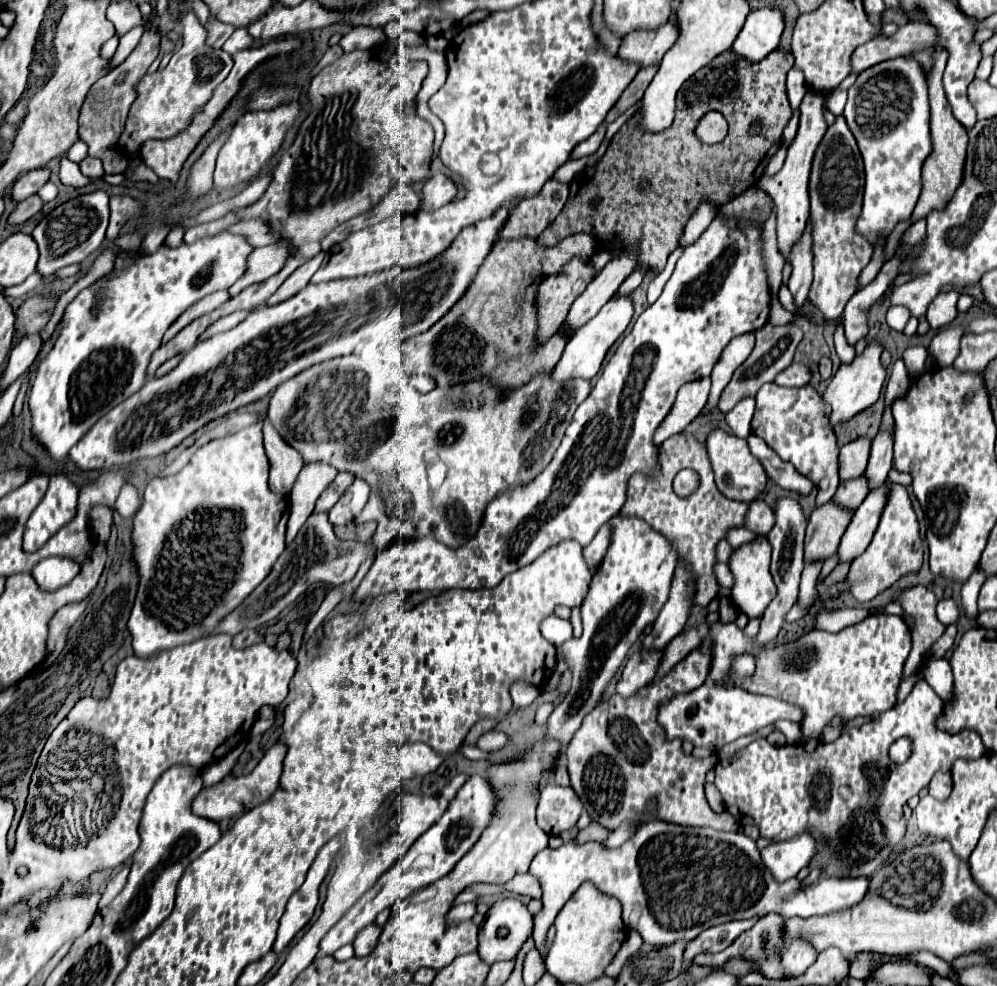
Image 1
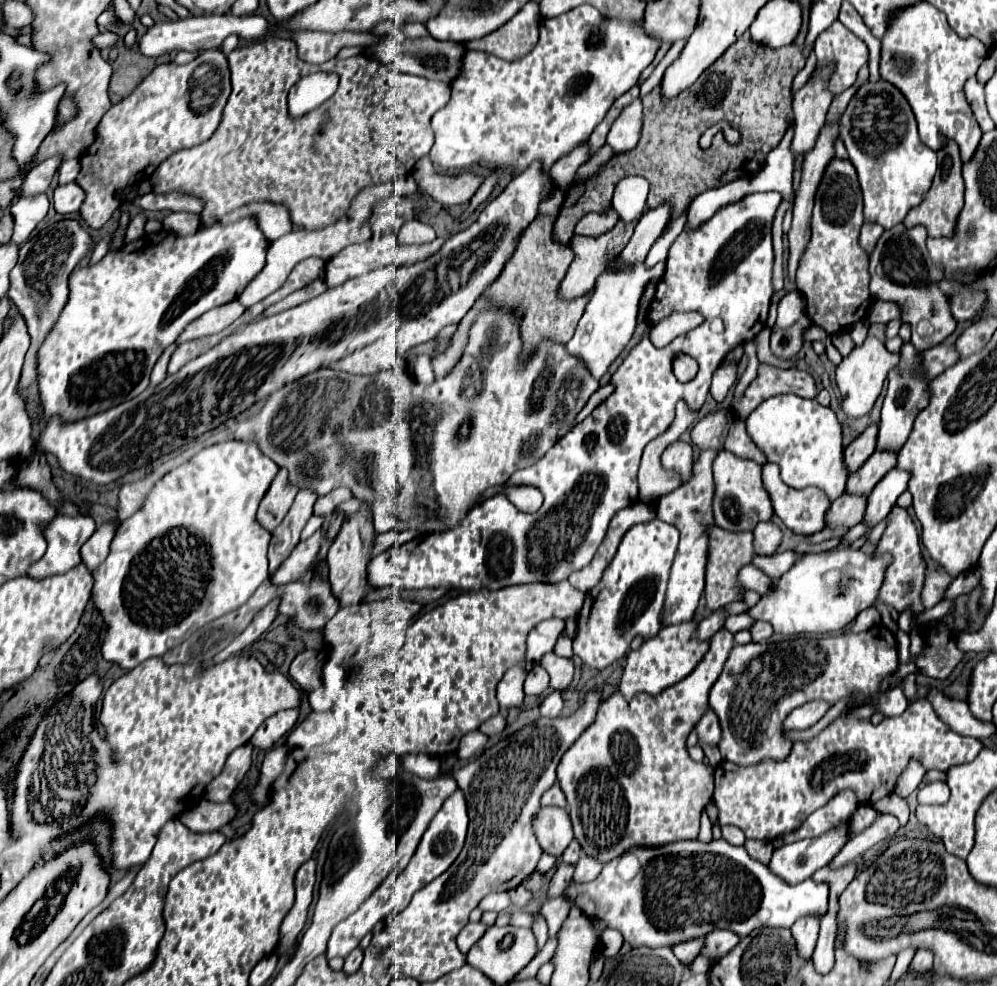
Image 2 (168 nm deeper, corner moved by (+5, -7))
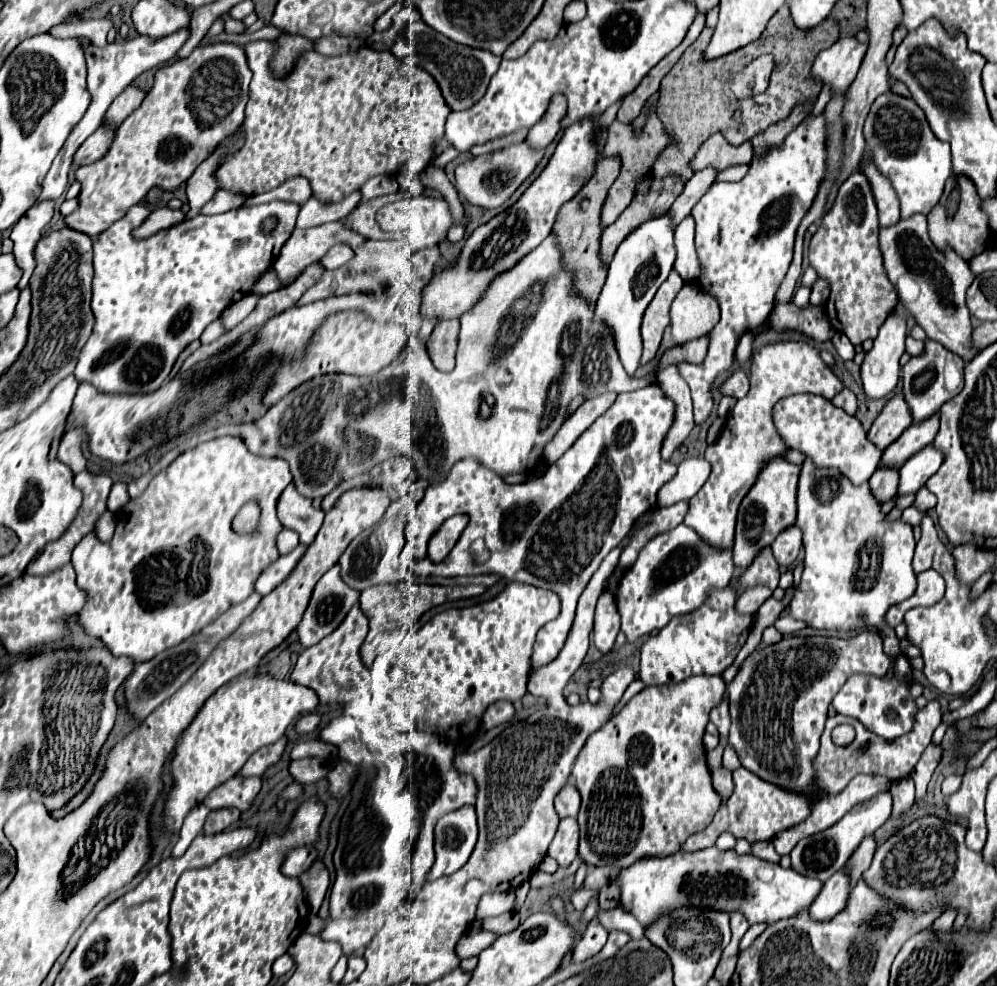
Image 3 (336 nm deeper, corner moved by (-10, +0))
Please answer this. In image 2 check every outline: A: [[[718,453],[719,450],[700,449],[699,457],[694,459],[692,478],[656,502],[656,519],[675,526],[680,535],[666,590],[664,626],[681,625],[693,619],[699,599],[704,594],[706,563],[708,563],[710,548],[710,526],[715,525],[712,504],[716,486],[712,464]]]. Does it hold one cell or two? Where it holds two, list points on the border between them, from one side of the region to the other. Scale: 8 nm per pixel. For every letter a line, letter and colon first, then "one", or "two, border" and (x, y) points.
A: one

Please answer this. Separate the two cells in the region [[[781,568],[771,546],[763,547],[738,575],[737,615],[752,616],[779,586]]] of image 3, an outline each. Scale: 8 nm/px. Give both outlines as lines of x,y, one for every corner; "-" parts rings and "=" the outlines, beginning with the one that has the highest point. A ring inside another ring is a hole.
771,546
763,547
738,575
739,591
744,592
756,586
774,590
779,586
780,575
781,568
774,558
=
756,586
751,589
738,591
736,598
735,610
737,615
752,616
757,613
760,605
766,601
771,595
772,590
766,586

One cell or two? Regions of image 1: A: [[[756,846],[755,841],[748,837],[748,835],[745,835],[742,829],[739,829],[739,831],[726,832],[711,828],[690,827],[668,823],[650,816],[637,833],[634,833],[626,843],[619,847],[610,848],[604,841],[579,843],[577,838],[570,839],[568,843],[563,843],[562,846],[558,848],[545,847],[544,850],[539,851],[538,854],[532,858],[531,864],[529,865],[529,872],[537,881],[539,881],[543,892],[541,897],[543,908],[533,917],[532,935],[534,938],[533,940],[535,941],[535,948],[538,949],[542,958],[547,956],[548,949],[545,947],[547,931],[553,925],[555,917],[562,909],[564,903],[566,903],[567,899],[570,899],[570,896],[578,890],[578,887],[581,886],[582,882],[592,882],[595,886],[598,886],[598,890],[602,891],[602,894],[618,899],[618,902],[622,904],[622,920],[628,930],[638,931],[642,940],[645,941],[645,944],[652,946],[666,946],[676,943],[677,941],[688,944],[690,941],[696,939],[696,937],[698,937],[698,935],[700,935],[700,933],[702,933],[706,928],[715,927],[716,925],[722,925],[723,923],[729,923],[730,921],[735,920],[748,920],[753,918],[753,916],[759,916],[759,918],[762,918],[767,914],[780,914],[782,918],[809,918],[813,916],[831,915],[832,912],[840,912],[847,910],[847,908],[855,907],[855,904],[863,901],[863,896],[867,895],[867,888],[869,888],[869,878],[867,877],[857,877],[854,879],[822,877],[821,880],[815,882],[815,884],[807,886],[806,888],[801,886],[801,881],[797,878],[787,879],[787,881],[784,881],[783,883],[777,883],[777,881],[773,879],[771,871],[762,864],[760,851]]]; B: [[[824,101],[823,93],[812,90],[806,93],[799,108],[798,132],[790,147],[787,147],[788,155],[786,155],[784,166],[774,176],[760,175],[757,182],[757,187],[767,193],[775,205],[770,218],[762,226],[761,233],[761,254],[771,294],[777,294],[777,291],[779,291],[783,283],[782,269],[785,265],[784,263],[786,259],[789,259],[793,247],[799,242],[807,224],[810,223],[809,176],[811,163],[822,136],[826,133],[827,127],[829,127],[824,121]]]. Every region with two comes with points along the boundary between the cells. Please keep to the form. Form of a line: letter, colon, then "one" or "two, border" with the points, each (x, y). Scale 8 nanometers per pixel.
A: one
B: two, border (774, 211), (776, 246), (786, 258)

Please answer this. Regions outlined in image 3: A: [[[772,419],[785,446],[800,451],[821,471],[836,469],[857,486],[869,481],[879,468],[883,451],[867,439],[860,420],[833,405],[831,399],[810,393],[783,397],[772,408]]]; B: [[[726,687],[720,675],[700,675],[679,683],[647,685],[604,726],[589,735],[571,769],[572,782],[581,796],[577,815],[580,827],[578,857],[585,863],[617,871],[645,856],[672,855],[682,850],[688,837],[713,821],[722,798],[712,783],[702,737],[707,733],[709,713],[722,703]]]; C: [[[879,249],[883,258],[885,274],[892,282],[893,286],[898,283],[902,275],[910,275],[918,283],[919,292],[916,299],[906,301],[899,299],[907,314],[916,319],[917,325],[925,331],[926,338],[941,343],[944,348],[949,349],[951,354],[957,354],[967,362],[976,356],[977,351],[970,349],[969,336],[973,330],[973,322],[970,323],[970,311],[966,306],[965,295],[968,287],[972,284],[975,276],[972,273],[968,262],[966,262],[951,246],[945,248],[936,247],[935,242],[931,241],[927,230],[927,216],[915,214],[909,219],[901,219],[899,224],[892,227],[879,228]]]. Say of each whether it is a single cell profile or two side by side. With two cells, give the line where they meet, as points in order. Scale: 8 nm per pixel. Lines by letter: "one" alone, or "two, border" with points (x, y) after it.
A: one
B: one
C: one

